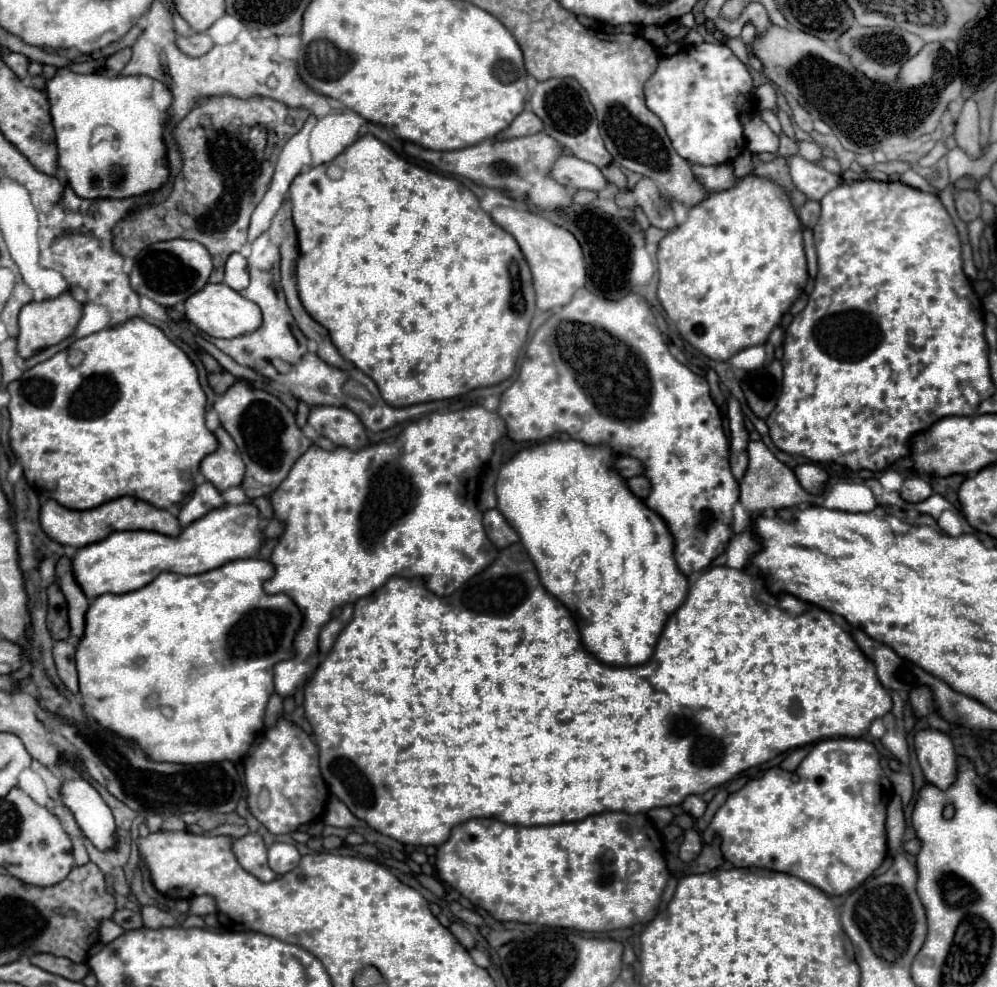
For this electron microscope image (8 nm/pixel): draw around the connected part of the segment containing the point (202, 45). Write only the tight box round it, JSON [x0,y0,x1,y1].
[177,34,213,56]

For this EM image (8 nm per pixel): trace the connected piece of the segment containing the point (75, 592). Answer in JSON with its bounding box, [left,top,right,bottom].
[55,556,92,638]

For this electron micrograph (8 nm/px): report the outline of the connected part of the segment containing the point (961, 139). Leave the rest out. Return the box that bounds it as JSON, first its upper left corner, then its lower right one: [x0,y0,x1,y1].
[955,98,981,156]

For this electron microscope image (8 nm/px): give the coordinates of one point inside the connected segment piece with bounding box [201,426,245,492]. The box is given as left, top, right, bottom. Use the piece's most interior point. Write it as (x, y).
(223, 468)

